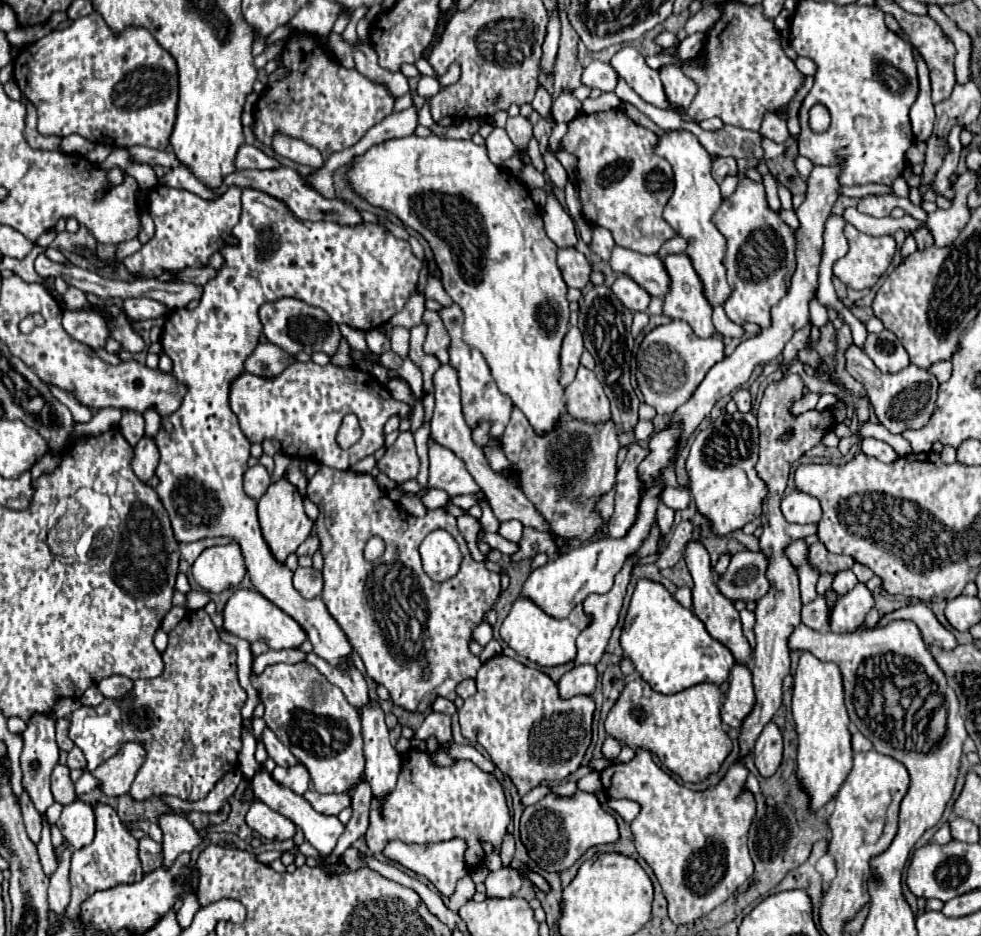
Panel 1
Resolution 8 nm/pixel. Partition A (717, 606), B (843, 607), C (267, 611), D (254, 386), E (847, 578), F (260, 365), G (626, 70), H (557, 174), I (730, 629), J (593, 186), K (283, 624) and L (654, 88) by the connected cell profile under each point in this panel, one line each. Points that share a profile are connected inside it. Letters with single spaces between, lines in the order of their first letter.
A I
B
C K
D
E
F
G L
H
J

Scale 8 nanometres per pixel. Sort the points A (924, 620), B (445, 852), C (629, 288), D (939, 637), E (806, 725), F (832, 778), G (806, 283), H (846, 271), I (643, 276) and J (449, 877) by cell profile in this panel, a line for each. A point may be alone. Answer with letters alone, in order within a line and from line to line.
A D
B J
C
E F
G
H
I

